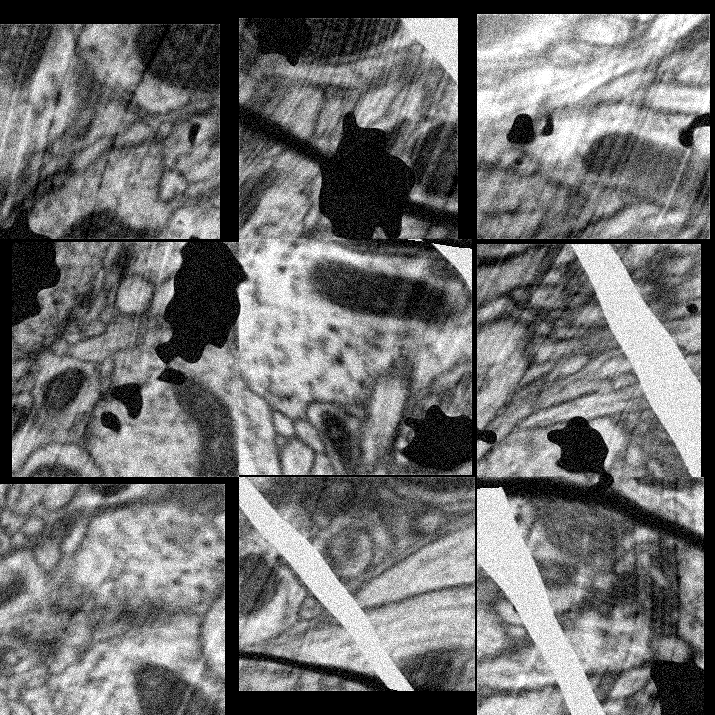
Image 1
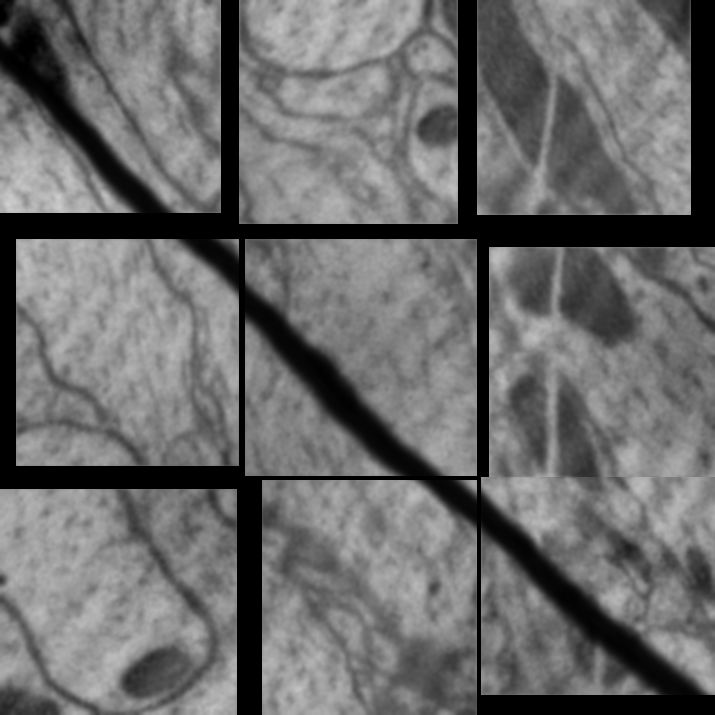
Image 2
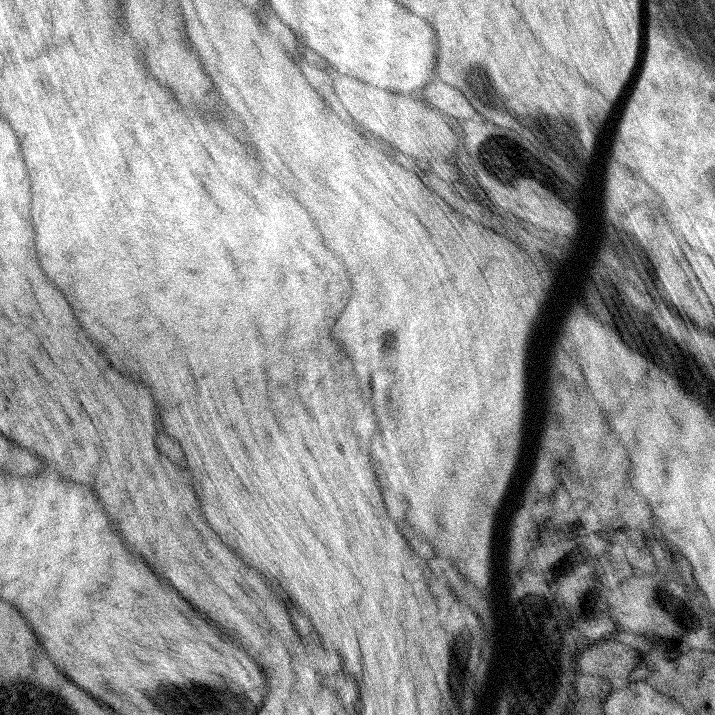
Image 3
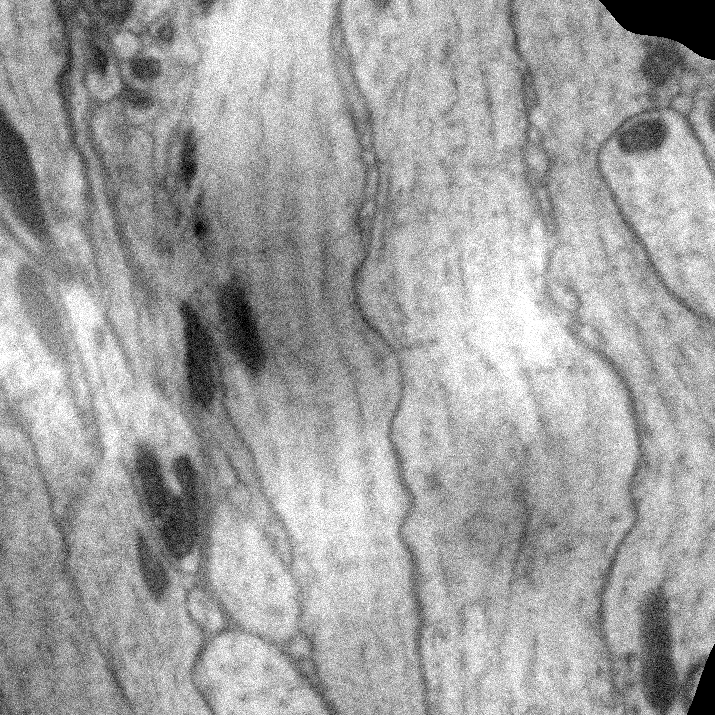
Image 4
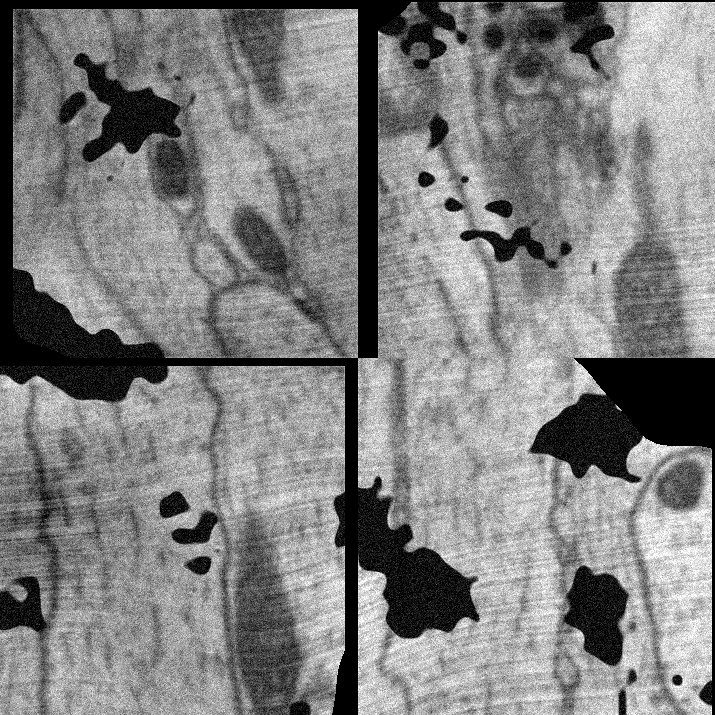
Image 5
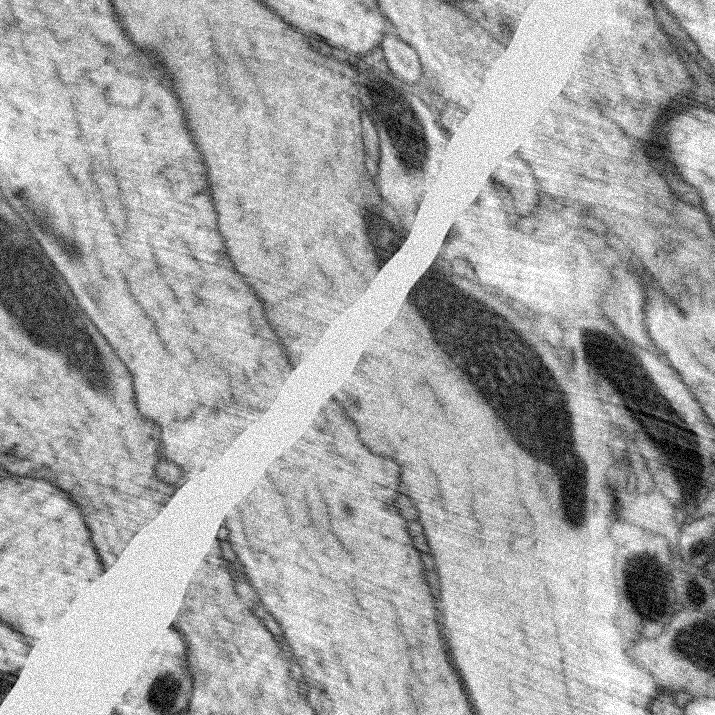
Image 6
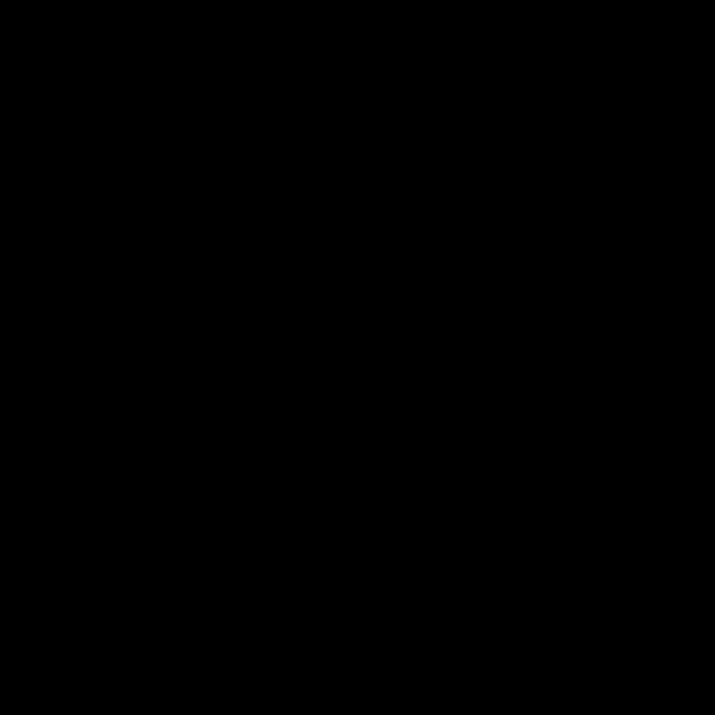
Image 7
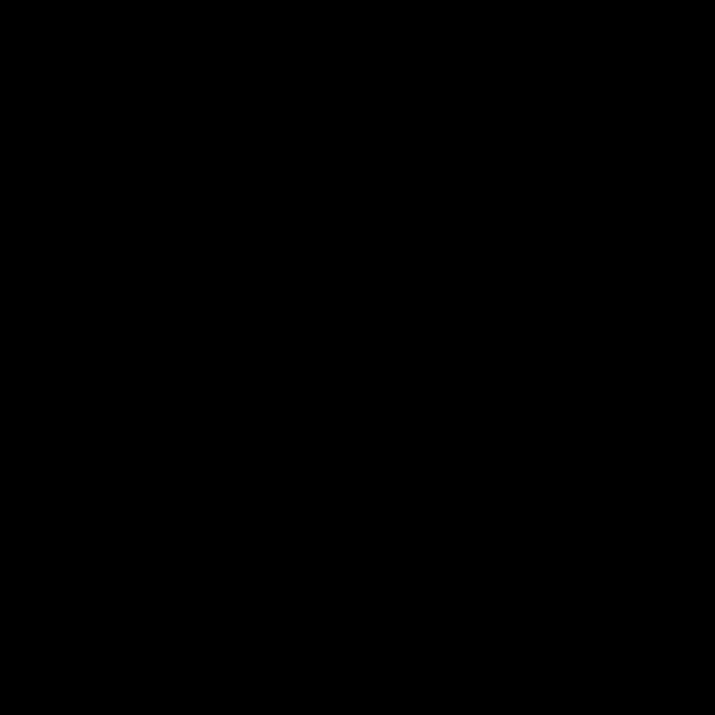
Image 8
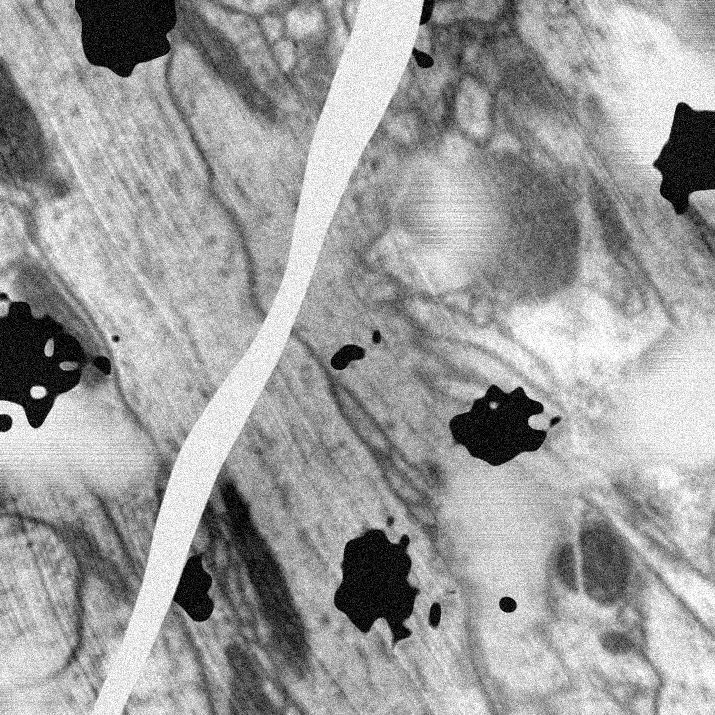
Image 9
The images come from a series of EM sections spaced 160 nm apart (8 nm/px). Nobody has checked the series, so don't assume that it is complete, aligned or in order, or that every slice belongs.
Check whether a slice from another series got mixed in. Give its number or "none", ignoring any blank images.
1

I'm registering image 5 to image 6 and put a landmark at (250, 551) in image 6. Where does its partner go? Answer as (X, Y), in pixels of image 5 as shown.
(545, 579)

